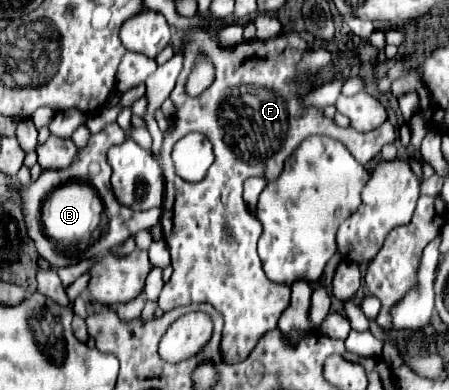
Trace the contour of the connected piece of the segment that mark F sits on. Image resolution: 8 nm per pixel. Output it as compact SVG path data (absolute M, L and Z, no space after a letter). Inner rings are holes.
M289 26L285 28L285 32L281 36L273 38L273 40L241 42L235 48L231 48L229 52L225 52L223 48L217 48L217 40L207 32L193 34L189 40L185 40L185 44L189 44L189 48L185 48L185 66L177 80L175 90L171 92L171 100L177 106L177 124L175 124L175 132L171 136L165 136L163 156L161 156L163 176L165 176L165 200L163 200L161 226L163 226L163 238L167 242L167 248L173 250L173 274L171 274L169 282L163 286L163 292L159 296L159 308L169 312L175 306L193 304L193 302L213 304L225 318L223 342L221 342L223 360L225 362L241 362L241 360L245 360L245 356L249 356L249 352L255 348L255 344L259 342L259 338L265 332L277 328L277 322L291 298L289 286L275 284L273 280L265 278L265 272L261 268L261 260L257 252L257 243L263 228L261 228L261 222L257 220L257 216L249 210L249 206L243 200L243 182L251 176L265 176L267 180L275 180L281 174L283 162L287 160L287 156L291 156L305 138L315 136L315 134L331 136L331 138L343 142L347 146L347 150L357 158L359 164L367 164L375 154L381 152L381 148L385 144L395 140L395 128L391 122L383 122L383 126L369 130L365 134L357 132L353 128L343 128L343 132L341 132L341 128L333 120L327 120L323 116L323 110L305 108L301 104L301 96L305 94L303 88L309 90L311 76L307 74L307 76L299 78L295 66L301 60L301 54L307 48L307 44ZM265 52L267 54L273 52L273 60L263 58L263 56L267 56ZM199 54L205 54L209 58L209 62L213 64L215 80L203 94L193 98L185 92L185 82L187 82ZM245 70L251 70L251 78L249 78L251 86L243 86ZM237 110L243 110L241 118L237 116ZM191 132L205 134L211 140L213 152L215 152L215 162L211 164L209 174L201 182L187 182L187 180L179 178L175 174L175 166L171 160L171 152L173 152L173 146L177 144L177 140Z

